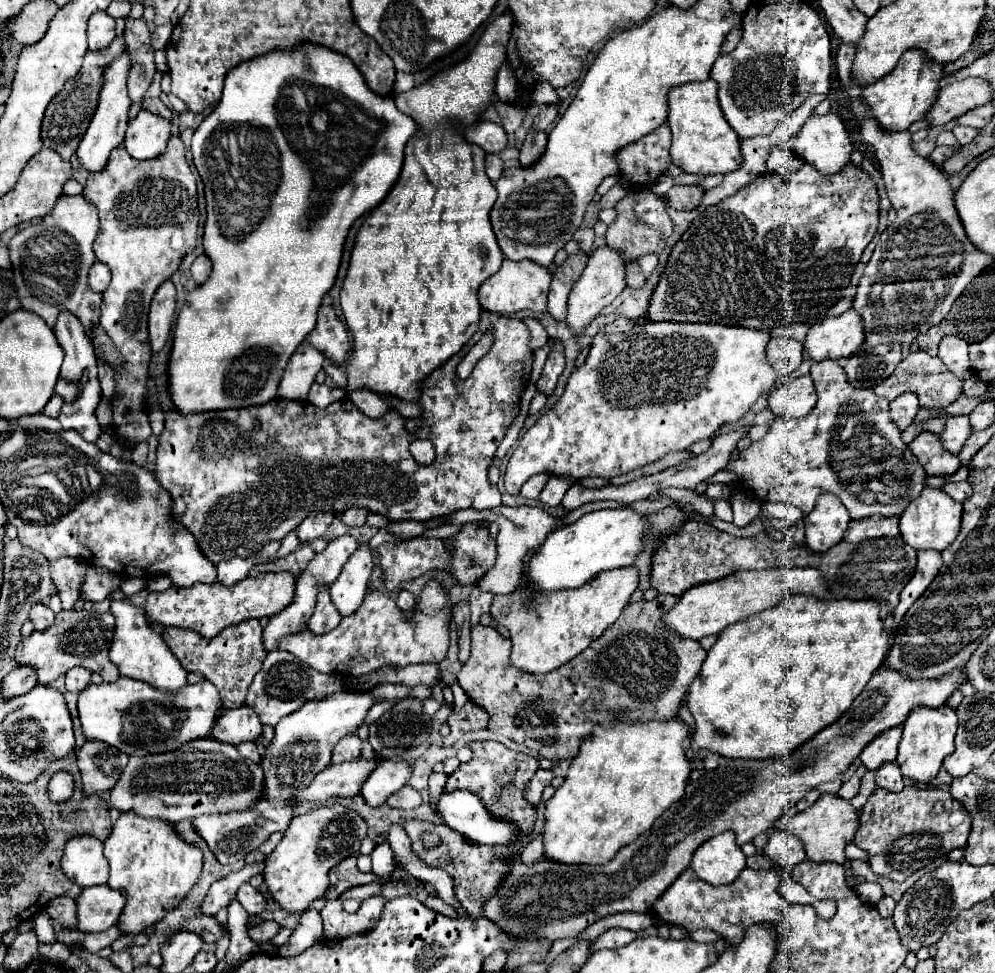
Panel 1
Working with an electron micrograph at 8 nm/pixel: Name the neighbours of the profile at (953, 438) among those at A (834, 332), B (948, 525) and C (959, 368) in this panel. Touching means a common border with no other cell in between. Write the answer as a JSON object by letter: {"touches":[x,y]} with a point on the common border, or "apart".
{"A":"apart","B":"apart","C":"apart"}

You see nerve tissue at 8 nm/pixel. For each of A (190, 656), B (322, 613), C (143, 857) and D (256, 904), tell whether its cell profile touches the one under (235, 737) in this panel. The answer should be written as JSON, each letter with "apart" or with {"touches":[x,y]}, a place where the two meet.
{"A":{"touches":[233,708]},"B":"apart","C":"apart","D":"apart"}

